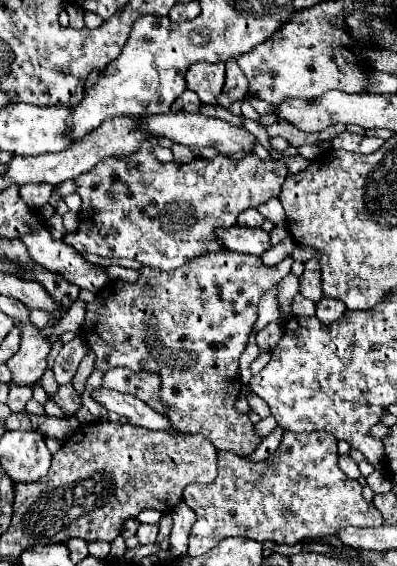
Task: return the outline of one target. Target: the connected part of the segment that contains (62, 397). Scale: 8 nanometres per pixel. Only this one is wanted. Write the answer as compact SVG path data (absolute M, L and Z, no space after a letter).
M63 385L59 387L59 391L51 397L55 403L59 403L59 407L67 413L67 415L75 415L75 411L81 407L81 397L77 395L77 391L73 389L73 385Z

